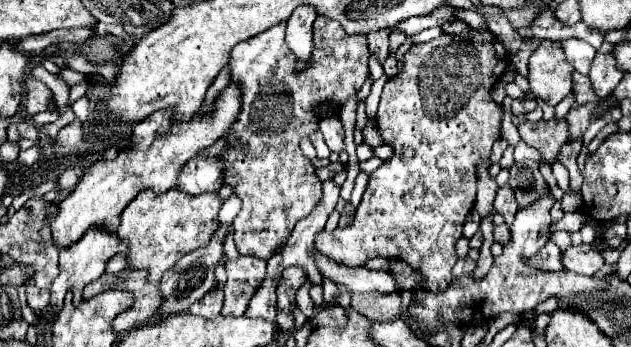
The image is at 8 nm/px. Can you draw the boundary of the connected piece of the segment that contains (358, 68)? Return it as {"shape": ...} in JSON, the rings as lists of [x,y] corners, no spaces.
{"shape":[[[318,16],[313,25],[314,50],[309,60],[309,67],[296,74],[296,56],[286,44],[286,22],[280,22],[266,32],[240,42],[232,50],[230,66],[232,66],[232,82],[242,88],[242,112],[240,120],[234,124],[230,138],[230,150],[226,150],[220,158],[226,164],[226,184],[234,188],[234,192],[242,198],[242,210],[234,218],[234,242],[240,254],[272,258],[276,250],[290,236],[292,228],[298,220],[308,216],[312,208],[318,204],[322,196],[320,180],[314,174],[312,162],[302,154],[298,142],[304,136],[310,136],[318,126],[316,110],[322,102],[332,102],[334,106],[344,106],[348,96],[356,94],[362,88],[368,76],[368,42],[366,34],[346,34],[340,24],[329,18]]]}

